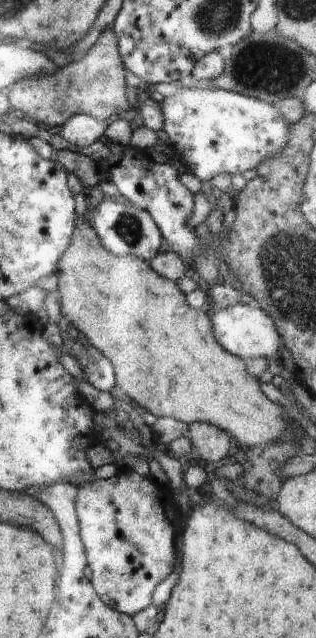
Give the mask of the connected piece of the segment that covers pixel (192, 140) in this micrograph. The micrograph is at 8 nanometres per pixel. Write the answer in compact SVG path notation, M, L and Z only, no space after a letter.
M192 87L164 97L160 106L176 166L186 164L201 181L222 172L234 175L257 168L263 160L276 156L289 139L290 123L275 105L256 97Z

